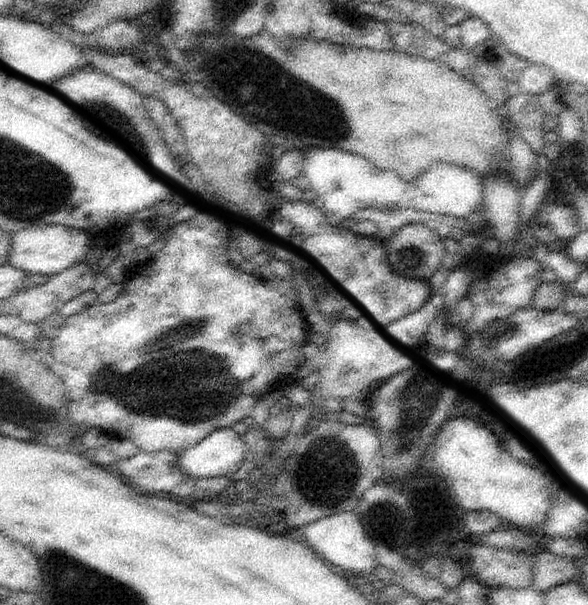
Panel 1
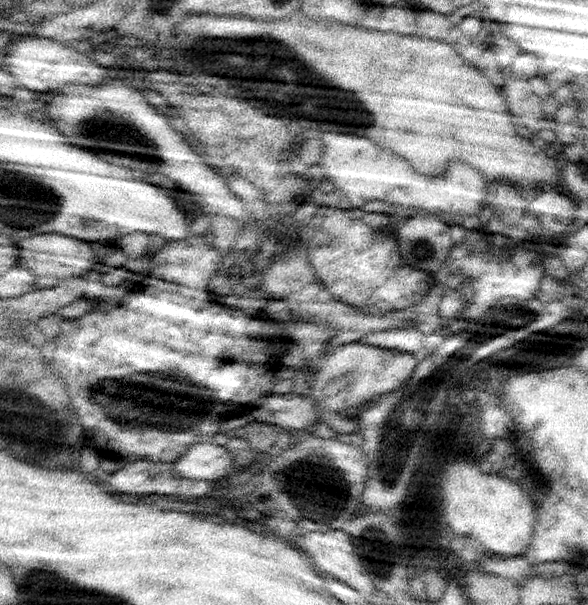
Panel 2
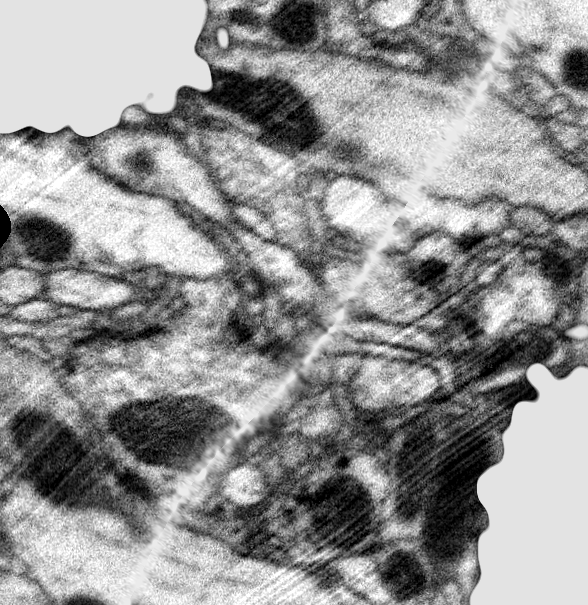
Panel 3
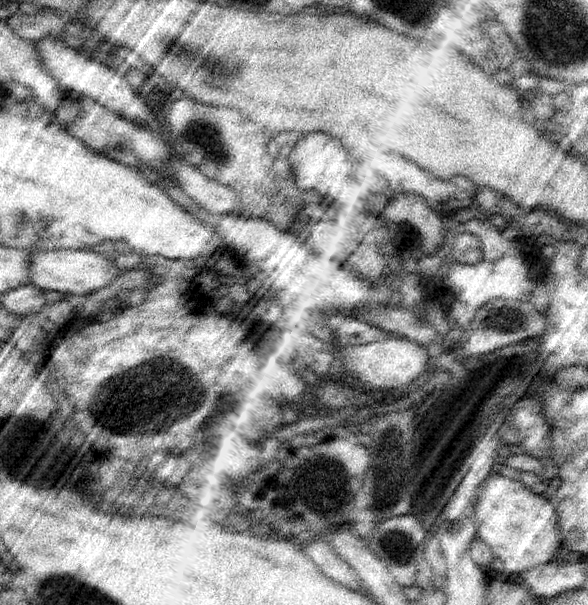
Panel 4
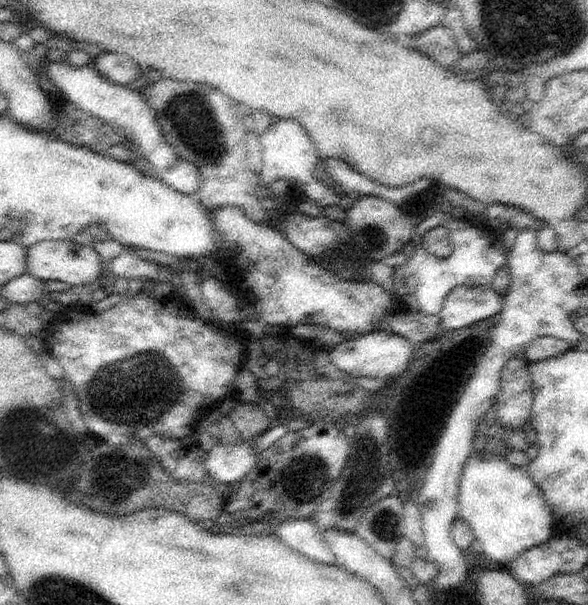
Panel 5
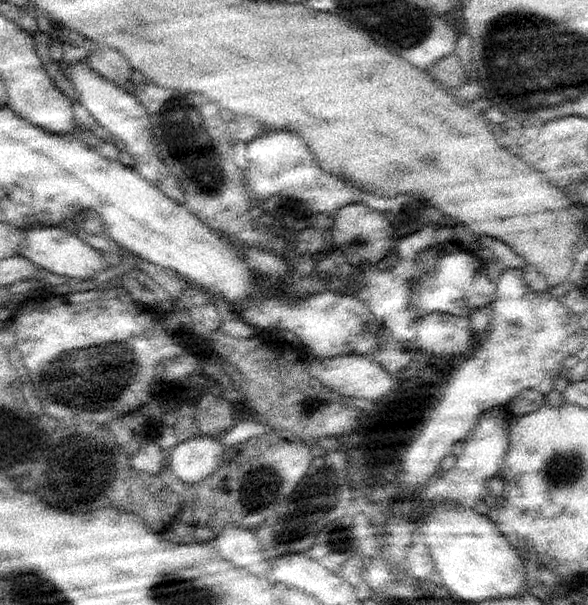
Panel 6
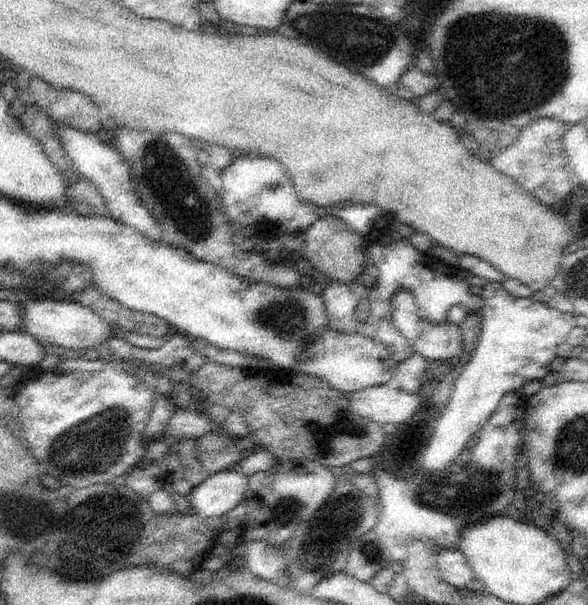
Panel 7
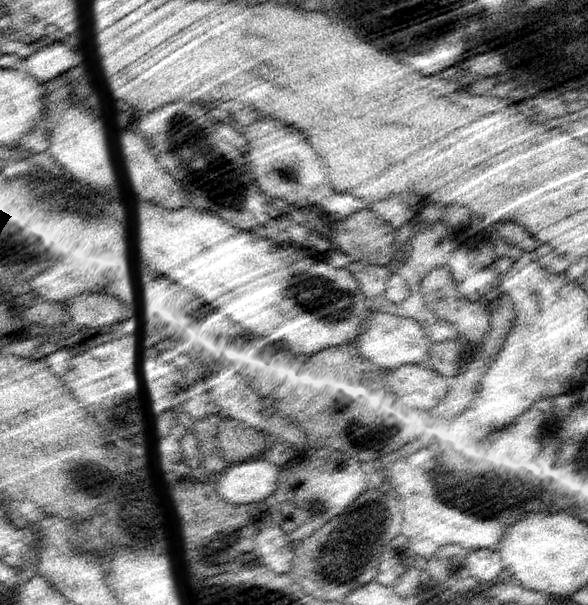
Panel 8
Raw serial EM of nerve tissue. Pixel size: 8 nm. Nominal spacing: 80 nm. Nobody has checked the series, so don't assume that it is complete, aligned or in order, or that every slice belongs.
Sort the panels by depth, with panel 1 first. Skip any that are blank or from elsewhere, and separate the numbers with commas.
1, 2, 3, 4, 5, 6, 7, 8

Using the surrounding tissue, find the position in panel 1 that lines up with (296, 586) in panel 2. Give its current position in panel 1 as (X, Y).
(306, 581)

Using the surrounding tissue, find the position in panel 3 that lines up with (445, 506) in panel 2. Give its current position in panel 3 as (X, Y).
(470, 528)

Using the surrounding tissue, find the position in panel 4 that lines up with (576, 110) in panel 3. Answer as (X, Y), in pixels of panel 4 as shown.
(546, 73)

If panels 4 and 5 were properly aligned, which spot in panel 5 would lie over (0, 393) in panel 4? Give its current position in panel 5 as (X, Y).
(2, 379)

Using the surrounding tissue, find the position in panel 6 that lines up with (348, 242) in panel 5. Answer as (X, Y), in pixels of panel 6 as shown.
(337, 252)

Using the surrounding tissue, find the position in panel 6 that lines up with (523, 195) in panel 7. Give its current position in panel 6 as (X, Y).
(547, 179)

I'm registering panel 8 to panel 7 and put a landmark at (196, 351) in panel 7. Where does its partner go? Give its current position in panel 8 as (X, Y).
(220, 326)

